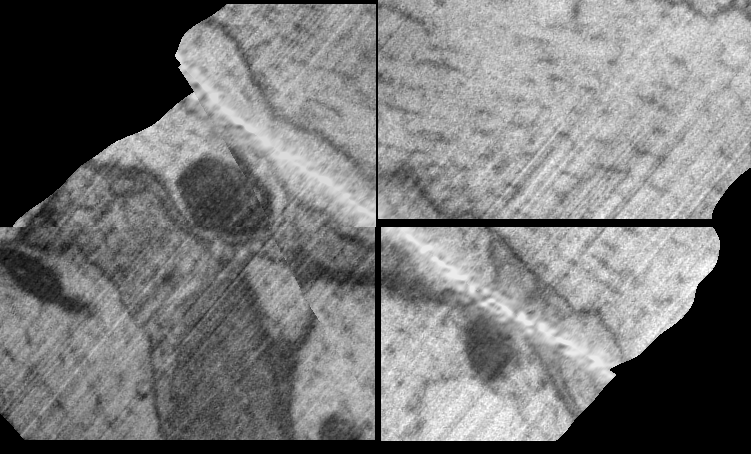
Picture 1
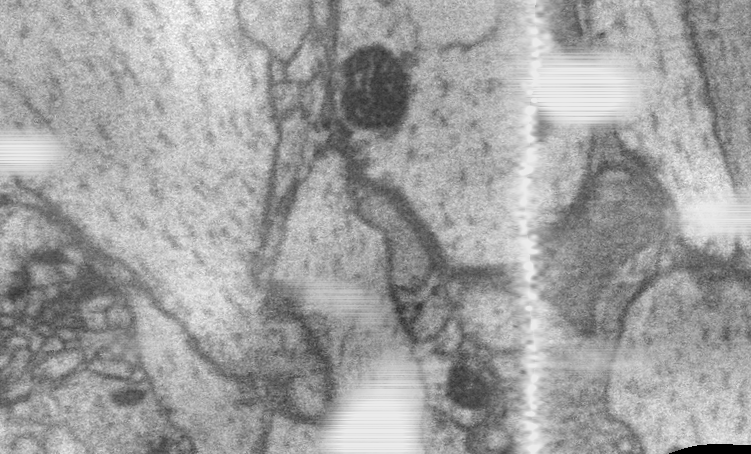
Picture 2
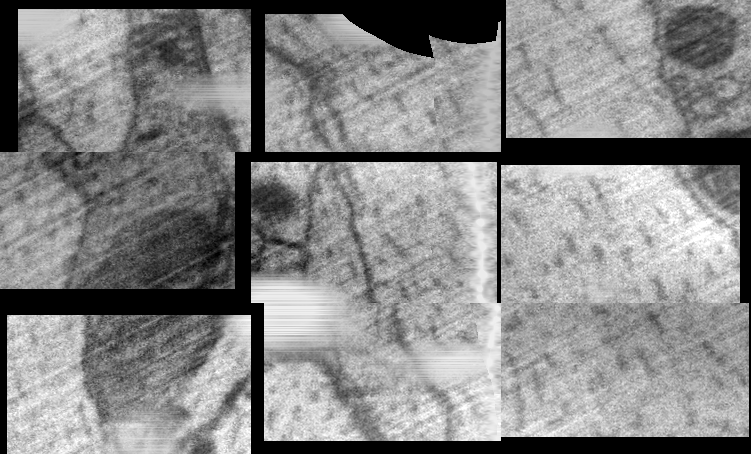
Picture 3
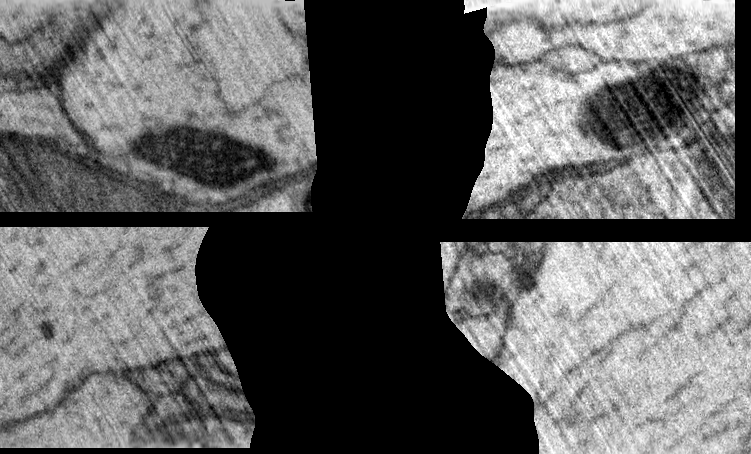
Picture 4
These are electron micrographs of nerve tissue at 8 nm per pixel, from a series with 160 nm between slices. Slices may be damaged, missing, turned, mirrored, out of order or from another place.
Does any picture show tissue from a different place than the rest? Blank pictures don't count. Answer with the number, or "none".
none

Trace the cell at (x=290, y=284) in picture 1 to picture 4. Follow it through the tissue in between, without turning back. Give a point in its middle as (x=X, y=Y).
(x=42, y=113)

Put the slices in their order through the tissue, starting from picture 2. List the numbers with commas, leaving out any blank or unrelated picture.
2, 1, 4, 3

